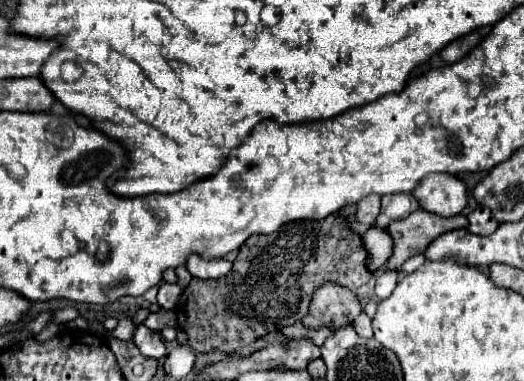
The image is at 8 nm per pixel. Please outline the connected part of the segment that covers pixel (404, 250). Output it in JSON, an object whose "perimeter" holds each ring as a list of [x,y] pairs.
{"perimeter":[[[414,210],[410,216],[396,220],[394,224],[386,228],[386,232],[390,234],[394,242],[392,256],[386,262],[386,268],[400,272],[402,264],[410,260],[412,256],[422,254],[434,238],[454,228],[464,228],[466,224],[468,220],[462,214],[444,218],[444,216],[426,212],[426,210]]]}

